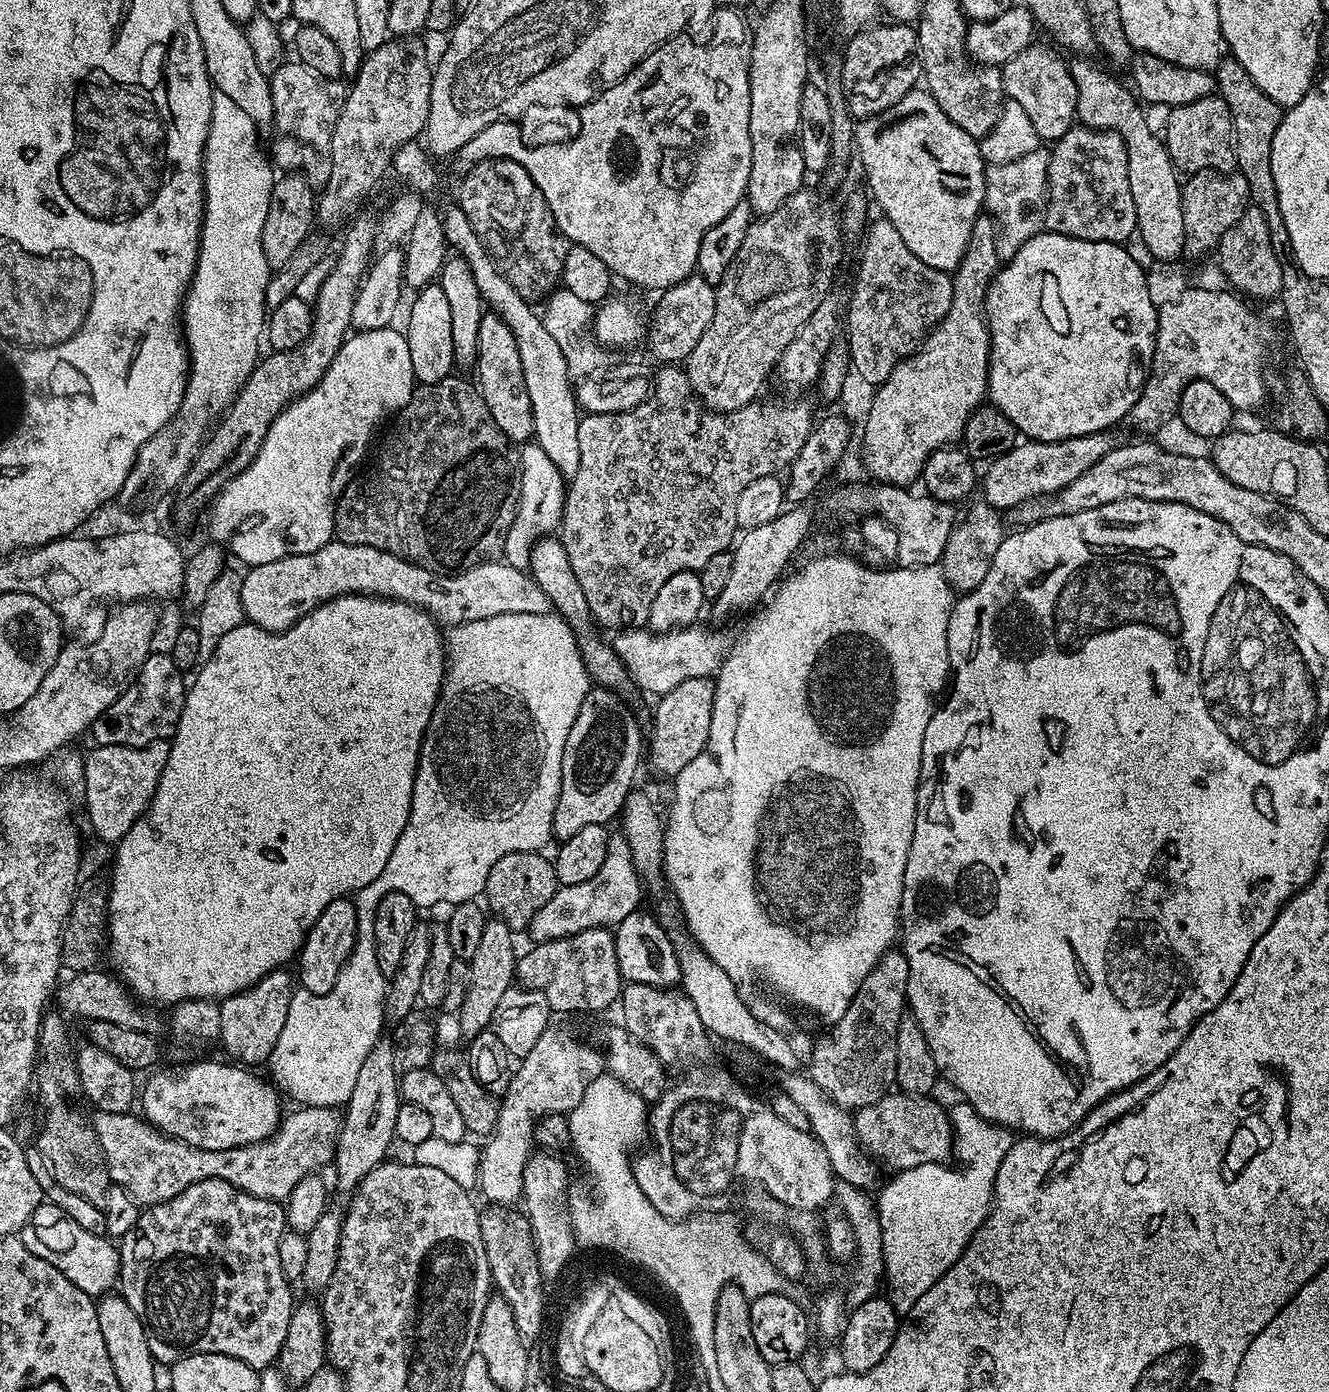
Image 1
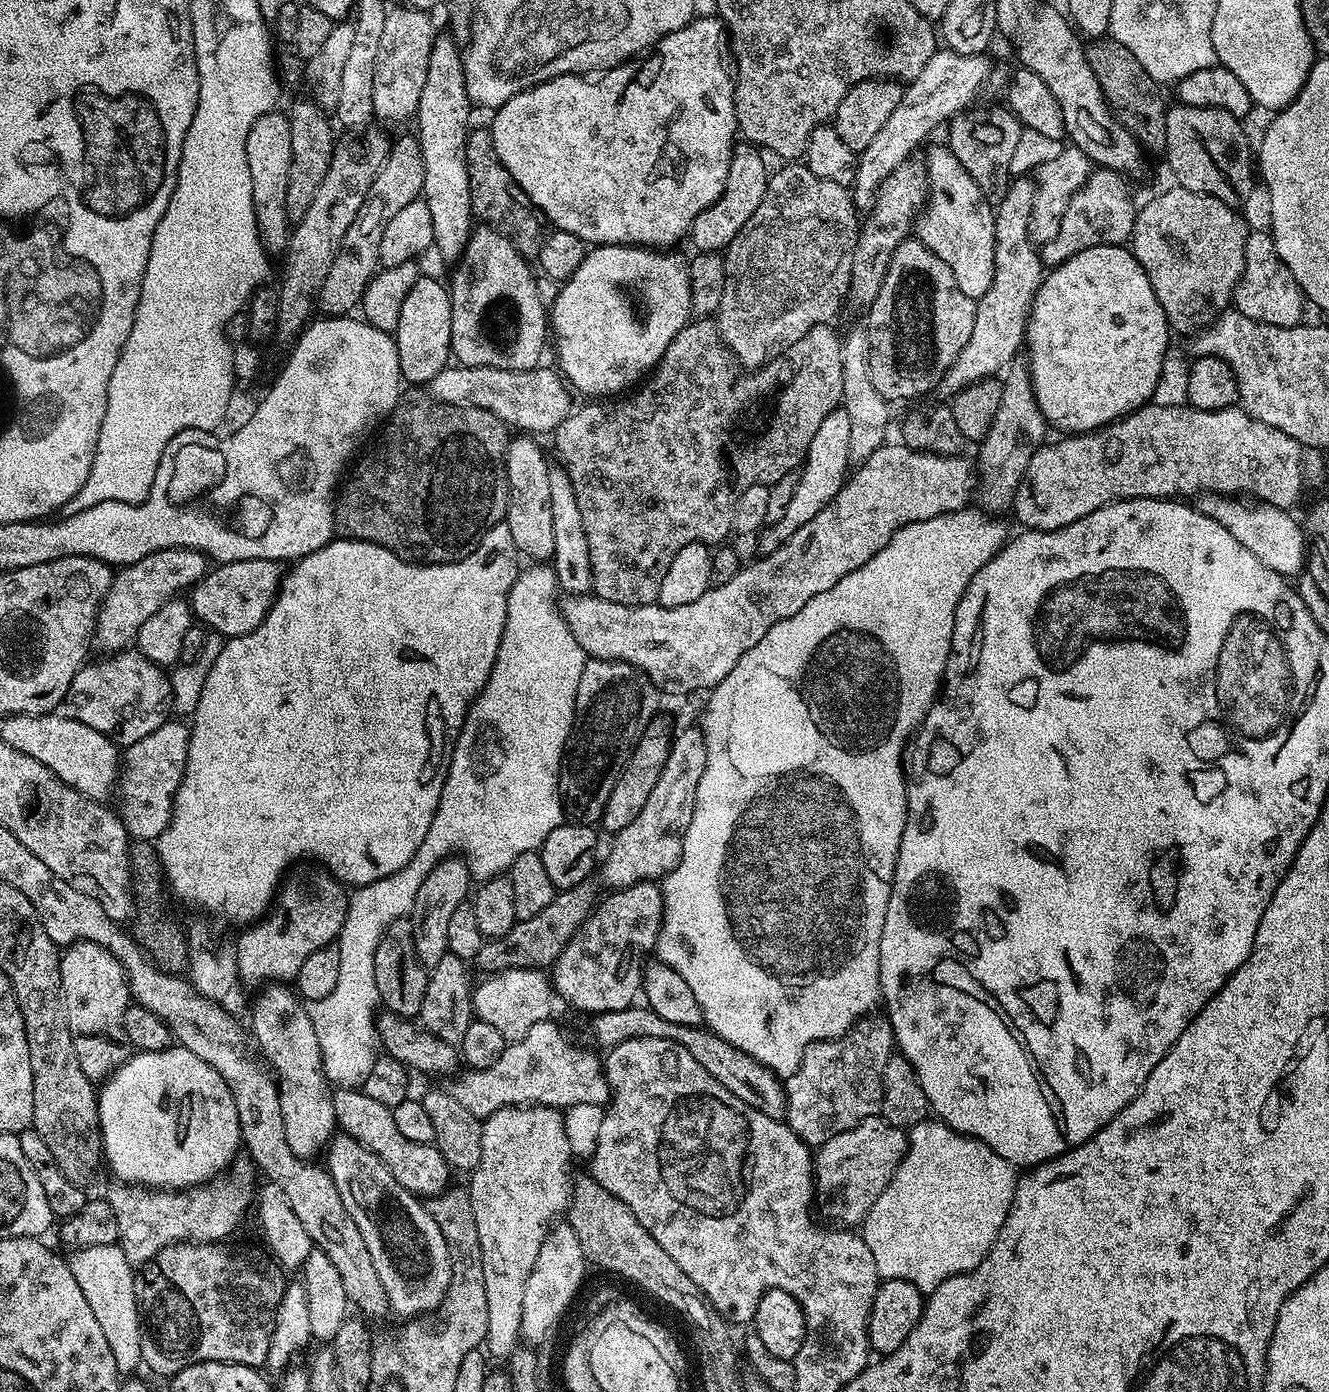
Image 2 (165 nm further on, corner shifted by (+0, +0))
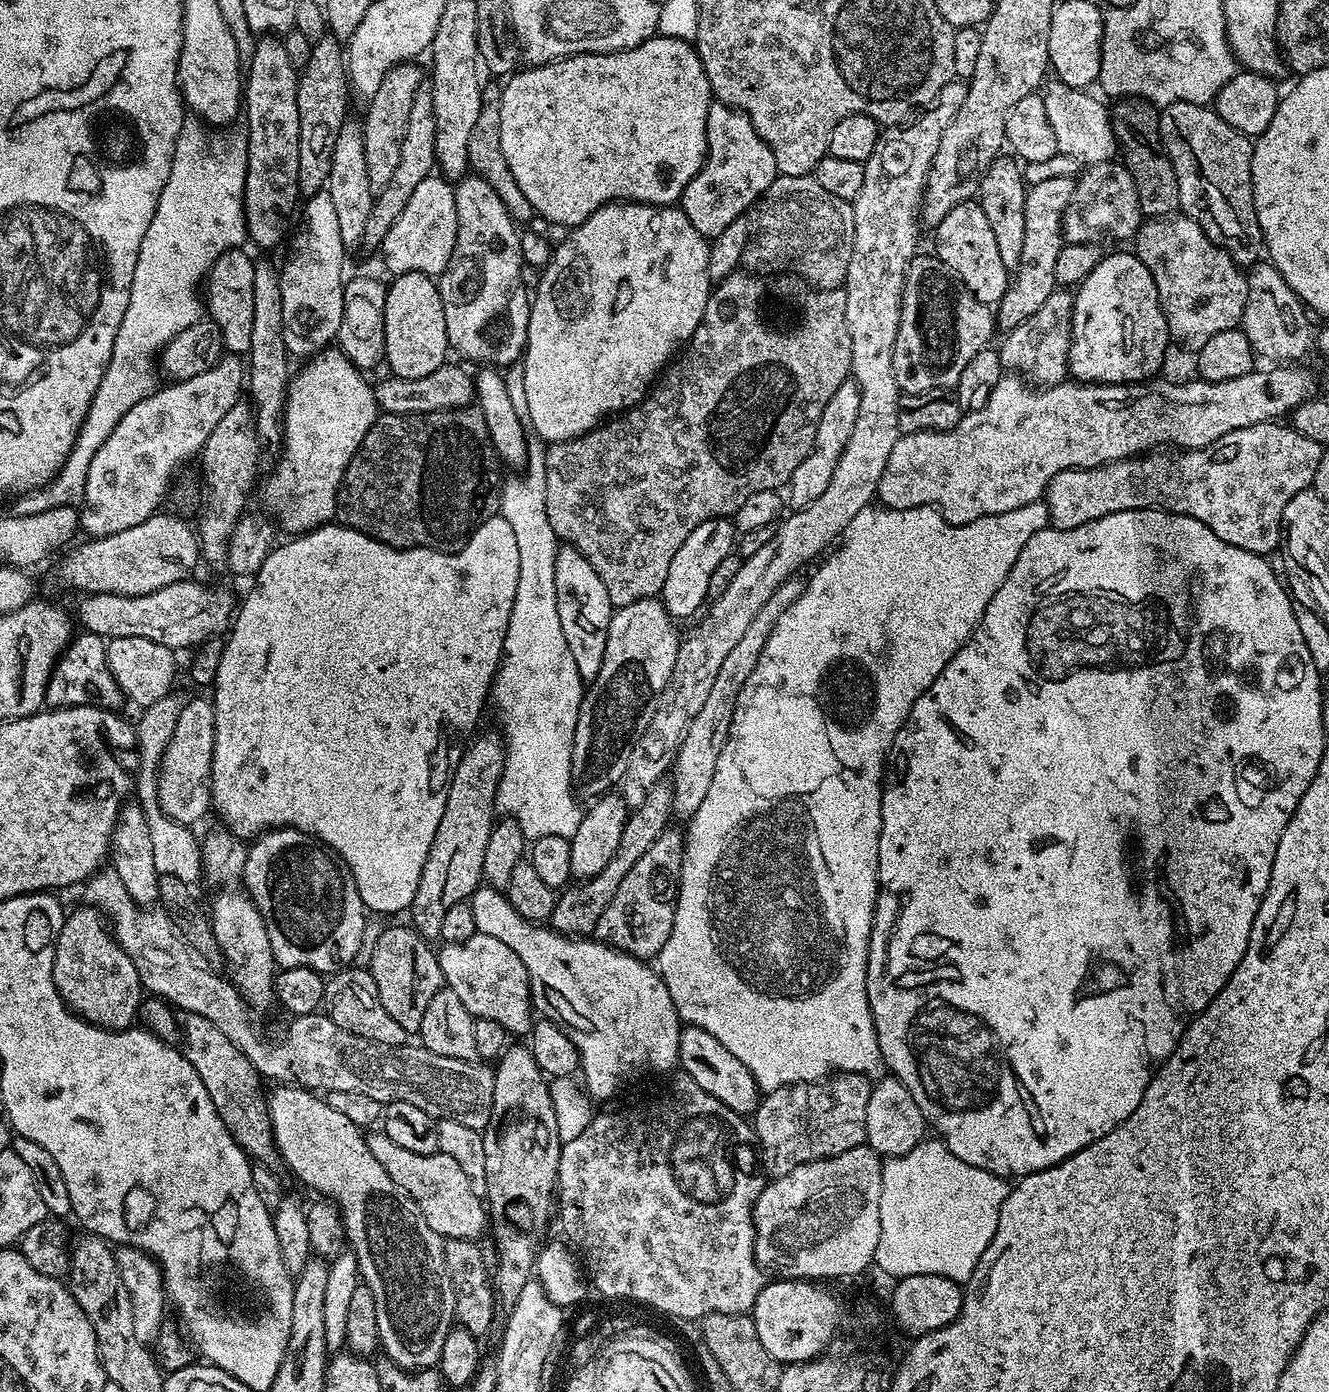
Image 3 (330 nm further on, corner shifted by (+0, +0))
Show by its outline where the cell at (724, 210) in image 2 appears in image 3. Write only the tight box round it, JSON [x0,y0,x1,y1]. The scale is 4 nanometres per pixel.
[678,102,778,238]

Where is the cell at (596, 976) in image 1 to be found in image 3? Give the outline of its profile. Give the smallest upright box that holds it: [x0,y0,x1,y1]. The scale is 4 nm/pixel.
[595,830,685,957]

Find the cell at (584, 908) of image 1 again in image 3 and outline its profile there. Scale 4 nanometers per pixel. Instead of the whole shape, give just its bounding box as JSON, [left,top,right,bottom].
[670,578,804,818]

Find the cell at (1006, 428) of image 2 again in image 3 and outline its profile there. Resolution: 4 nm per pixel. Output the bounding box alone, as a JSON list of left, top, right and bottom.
[998,290,1073,388]

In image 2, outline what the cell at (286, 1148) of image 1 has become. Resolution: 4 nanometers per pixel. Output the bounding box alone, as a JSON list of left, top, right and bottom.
[106,1158,258,1266]

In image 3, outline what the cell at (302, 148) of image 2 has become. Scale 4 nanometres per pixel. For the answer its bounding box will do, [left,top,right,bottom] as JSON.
[298,34,350,198]

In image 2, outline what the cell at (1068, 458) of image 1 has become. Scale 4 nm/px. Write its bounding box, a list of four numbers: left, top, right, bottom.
[1014,402,1305,532]

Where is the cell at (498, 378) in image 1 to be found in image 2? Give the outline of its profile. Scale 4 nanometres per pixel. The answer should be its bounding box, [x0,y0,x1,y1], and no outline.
[450,226,550,370]

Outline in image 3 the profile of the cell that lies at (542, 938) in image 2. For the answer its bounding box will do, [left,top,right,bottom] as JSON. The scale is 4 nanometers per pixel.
[550,779,673,938]

